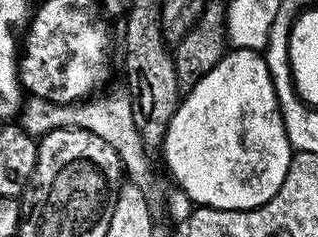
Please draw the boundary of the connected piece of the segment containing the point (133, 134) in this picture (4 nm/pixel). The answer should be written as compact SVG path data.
M125 88L114 90L103 98L91 96L80 102L56 104L52 100L27 97L20 107L20 125L27 130L35 140L41 140L46 134L57 130L83 130L92 132L92 136L100 136L104 144L108 144L118 153L122 161L125 177L136 188L140 188L146 195L153 195L154 166L150 163L151 153L140 140L140 131L136 129L136 120L132 117L130 91Z

